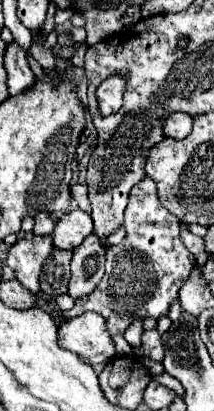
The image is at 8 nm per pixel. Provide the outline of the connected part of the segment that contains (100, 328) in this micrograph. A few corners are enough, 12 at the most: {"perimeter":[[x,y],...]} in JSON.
{"perimeter":[[82,313],[58,329],[62,349],[90,365],[114,357],[114,341],[98,313]]}

